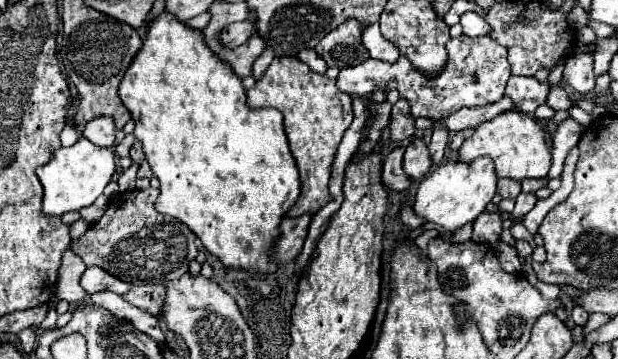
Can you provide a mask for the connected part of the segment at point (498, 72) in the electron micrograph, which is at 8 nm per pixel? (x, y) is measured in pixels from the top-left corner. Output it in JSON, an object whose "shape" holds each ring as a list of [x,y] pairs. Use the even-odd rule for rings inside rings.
{"shape":[[[460,35],[448,41],[448,61],[444,69],[432,77],[418,71],[404,55],[396,63],[382,63],[376,59],[368,59],[362,65],[346,67],[340,71],[336,83],[338,89],[350,95],[368,97],[374,89],[386,89],[390,81],[397,81],[400,97],[408,99],[414,117],[428,117],[432,121],[440,121],[450,113],[456,113],[462,107],[480,107],[488,103],[496,103],[504,97],[506,81],[510,77],[510,65],[506,61],[508,49],[502,47],[492,37],[466,37]]]}

